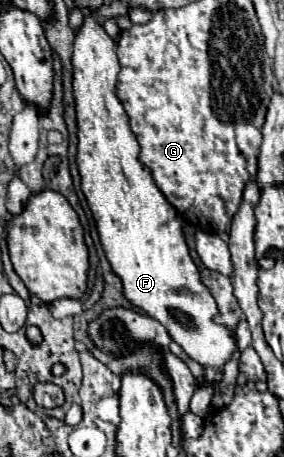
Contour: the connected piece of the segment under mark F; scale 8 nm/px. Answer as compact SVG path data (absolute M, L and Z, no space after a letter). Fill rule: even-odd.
M87 16L79 28L79 36L75 36L73 52L81 190L93 212L107 260L123 282L127 300L167 326L173 340L201 366L223 368L237 350L237 340L231 340L227 328L219 328L211 320L215 316L215 300L203 288L199 270L189 256L179 212L161 194L151 170L139 160L139 142L129 128L123 104L115 96L117 74L115 42L105 34L97 18Z

